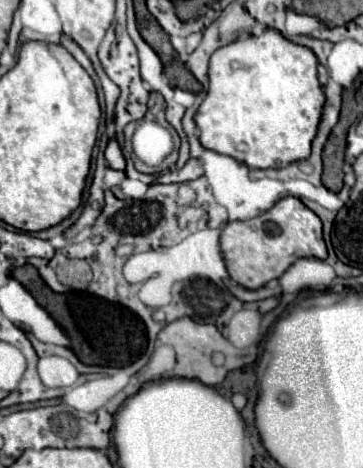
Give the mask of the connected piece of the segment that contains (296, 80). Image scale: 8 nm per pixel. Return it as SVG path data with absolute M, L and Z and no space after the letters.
M267 29L259 37L249 35L213 53L209 61L209 91L195 113L195 125L199 129L199 141L205 149L229 155L251 169L287 167L293 161L309 157L323 103L325 95L317 79L315 53L287 41L277 31Z

